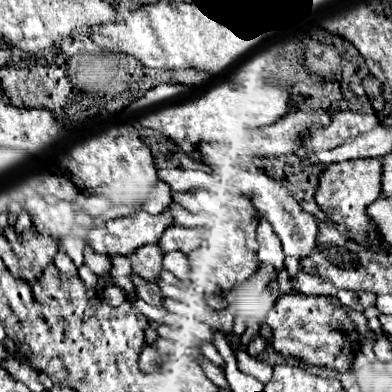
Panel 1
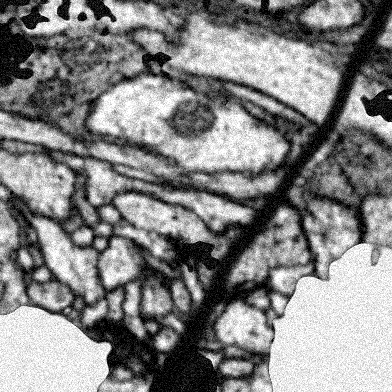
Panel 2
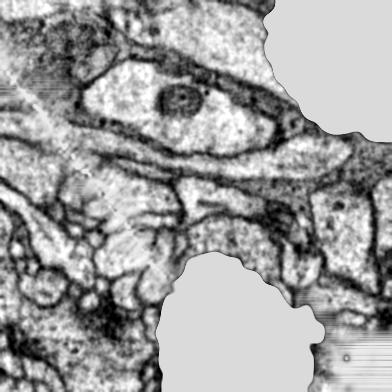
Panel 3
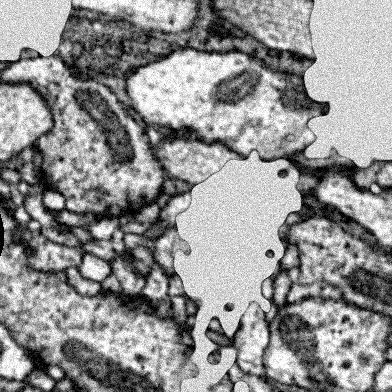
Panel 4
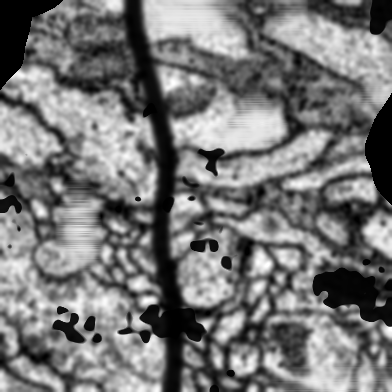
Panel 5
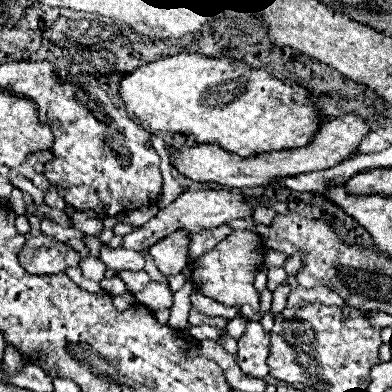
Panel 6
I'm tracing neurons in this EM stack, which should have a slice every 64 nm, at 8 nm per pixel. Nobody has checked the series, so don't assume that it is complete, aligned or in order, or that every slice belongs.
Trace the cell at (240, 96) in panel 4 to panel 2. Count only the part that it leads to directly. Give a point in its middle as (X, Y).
(166, 117)

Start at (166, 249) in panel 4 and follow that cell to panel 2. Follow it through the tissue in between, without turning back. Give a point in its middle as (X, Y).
(156, 296)

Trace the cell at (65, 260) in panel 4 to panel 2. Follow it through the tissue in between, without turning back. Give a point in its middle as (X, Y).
(53, 296)

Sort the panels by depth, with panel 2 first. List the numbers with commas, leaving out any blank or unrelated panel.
2, 3, 1, 5, 6, 4

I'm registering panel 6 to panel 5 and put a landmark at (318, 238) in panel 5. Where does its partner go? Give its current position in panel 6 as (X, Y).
(330, 237)

